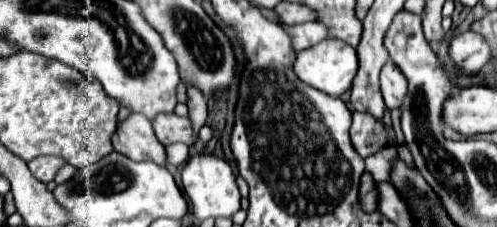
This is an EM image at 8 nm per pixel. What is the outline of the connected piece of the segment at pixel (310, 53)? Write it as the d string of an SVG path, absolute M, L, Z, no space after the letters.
M325 39L305 51L299 51L293 63L295 75L313 89L319 89L331 97L341 97L349 87L357 73L357 53L353 47L345 43L337 43L333 39Z

